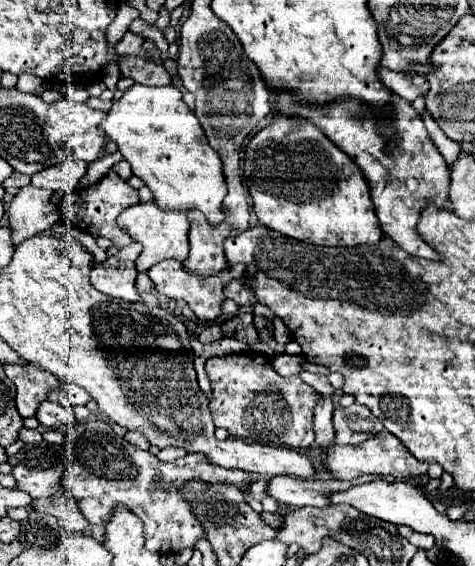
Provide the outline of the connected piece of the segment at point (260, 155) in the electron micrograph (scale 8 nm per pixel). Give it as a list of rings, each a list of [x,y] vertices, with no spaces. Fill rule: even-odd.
[[[276,114],[272,124],[256,132],[246,144],[244,176],[258,222],[266,228],[318,246],[376,244],[382,238],[382,230],[374,214],[374,204],[370,200],[370,190],[364,176],[360,174],[360,168],[306,118]]]

